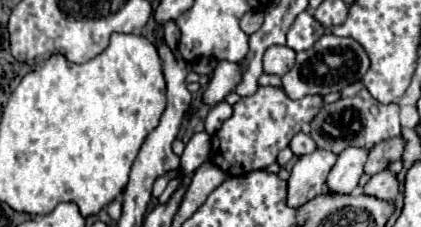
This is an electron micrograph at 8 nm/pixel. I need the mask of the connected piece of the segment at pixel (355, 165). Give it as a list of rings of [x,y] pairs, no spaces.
[[[348,146],[338,154],[338,162],[328,174],[326,188],[328,192],[352,194],[358,188],[358,180],[364,174],[364,162],[368,158],[368,150],[360,146]]]

